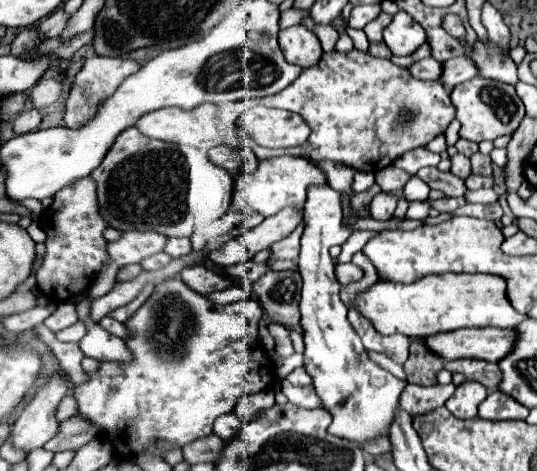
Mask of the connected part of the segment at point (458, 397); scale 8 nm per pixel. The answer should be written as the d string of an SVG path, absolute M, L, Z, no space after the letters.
M467 380L455 388L455 394L445 402L445 406L453 416L461 420L471 420L477 416L477 406L485 400L485 396L487 396L485 386Z

